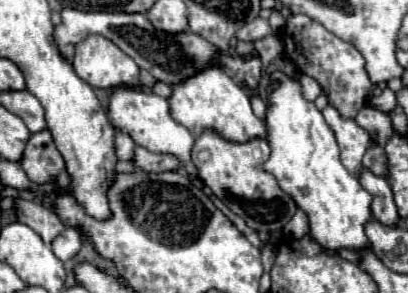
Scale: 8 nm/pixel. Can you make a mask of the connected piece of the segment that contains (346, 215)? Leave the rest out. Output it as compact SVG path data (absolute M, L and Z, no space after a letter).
M275 71L271 79L277 79L279 87L269 95L267 141L271 157L263 163L263 169L269 171L281 183L281 189L293 197L297 207L307 213L309 233L319 245L331 251L369 249L365 225L373 219L373 197L361 187L359 179L343 167L331 127L315 103L303 99L299 81L279 71Z

